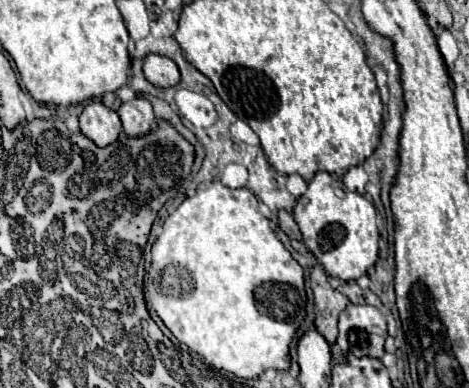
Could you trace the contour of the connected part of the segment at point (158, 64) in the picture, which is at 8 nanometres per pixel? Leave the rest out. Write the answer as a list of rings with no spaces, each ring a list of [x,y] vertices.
[[[149,54],[143,58],[143,74],[145,78],[159,88],[169,88],[179,84],[179,68],[171,58],[161,54]]]

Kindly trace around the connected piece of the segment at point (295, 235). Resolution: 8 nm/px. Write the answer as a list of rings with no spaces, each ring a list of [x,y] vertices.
[[[285,210],[279,212],[279,228],[291,238],[291,240],[301,240],[301,232],[299,232],[299,226],[297,222],[293,220],[293,216]]]

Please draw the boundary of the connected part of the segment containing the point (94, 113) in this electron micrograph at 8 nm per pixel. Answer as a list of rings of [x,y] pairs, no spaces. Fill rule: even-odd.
[[[93,100],[83,108],[83,112],[79,114],[79,124],[81,132],[97,146],[109,146],[111,142],[115,142],[123,128],[119,114],[99,100]]]

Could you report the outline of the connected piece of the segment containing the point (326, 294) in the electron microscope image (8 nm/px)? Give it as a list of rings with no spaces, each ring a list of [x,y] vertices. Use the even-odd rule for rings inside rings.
[[[319,266],[311,270],[311,288],[315,294],[315,326],[325,336],[329,346],[337,340],[337,318],[345,310],[349,300],[335,288],[331,288],[327,276]]]

